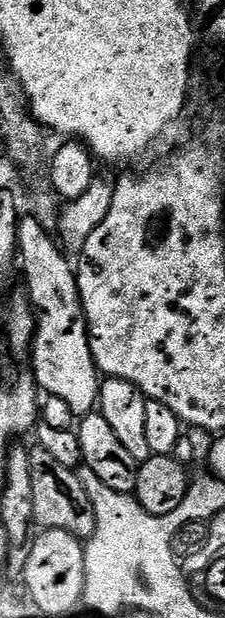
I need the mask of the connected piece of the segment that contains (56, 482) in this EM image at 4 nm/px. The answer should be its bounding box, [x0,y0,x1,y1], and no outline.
[30,446,96,542]

